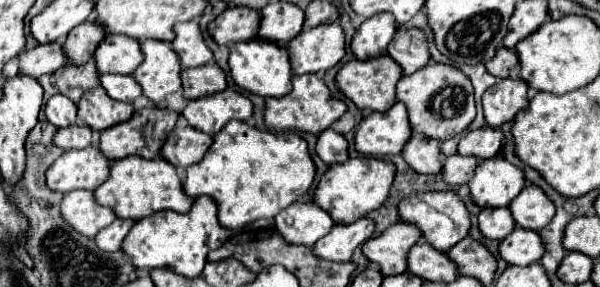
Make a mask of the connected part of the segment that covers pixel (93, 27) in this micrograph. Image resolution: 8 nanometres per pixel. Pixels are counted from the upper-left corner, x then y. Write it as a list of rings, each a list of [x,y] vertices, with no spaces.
[[[84,21],[68,33],[62,47],[74,63],[86,63],[94,55],[96,47],[104,39],[104,35],[106,35],[106,27],[102,23]]]

